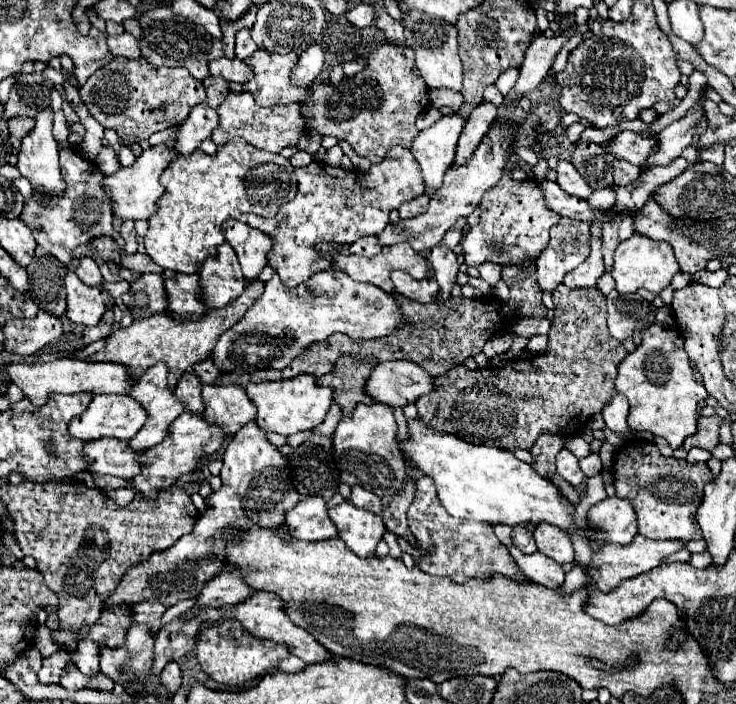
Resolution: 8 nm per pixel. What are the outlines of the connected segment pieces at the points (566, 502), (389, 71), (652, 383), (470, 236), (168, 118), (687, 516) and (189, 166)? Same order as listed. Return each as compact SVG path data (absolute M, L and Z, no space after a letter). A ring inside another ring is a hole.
M420 419L410 421L408 441L400 443L402 449L410 455L410 461L430 475L436 483L440 503L452 517L474 519L490 525L528 525L528 523L550 523L566 533L580 533L588 543L604 539L604 535L592 527L584 525L582 529L574 521L576 503L570 501L550 479L538 475L532 465L518 461L508 449L474 445L466 443L450 433L432 431Z
M384 43L370 53L368 65L360 73L344 77L340 85L312 83L310 95L300 105L300 113L308 127L320 135L344 139L356 155L378 163L394 145L412 145L418 135L414 121L430 105L428 91L424 79L414 73L414 51L406 45Z
M658 323L644 329L642 343L618 365L616 391L624 393L630 403L628 427L632 431L650 431L664 437L672 449L678 449L688 435L696 433L698 401L708 397L700 371L684 351L680 331L666 329Z
M504 171L500 183L492 187L488 195L484 195L480 207L480 223L470 227L460 241L464 263L468 267L478 267L484 261L494 261L500 265L524 265L526 259L536 259L548 245L550 227L560 219L544 205L536 181L514 181L510 171Z
M112 59L80 87L80 99L104 129L118 133L120 145L130 147L156 131L182 123L190 109L204 101L204 85L180 67L154 67L146 59L124 59L124 67L118 69L118 59Z
M630 441L618 447L614 455L614 487L616 495L628 499L638 515L638 533L648 539L676 539L692 541L702 539L702 531L696 523L696 507L704 495L704 485L712 481L706 463L682 465L674 457L660 455L654 443Z
M232 139L228 145L222 145L216 155L206 155L204 151L196 149L188 157L178 157L172 161L172 165L162 173L160 183L166 187L164 195L158 199L158 211L152 213L148 219L150 229L144 237L146 255L158 263L160 267L166 267L176 273L196 273L206 257L214 257L218 245L222 245L222 223L226 219L246 221L248 213L252 213L254 203L252 197L258 197L258 215L262 217L274 217L278 209L292 201L298 191L298 181L294 175L294 167L288 159L284 159L278 153L260 151L246 143L244 139Z

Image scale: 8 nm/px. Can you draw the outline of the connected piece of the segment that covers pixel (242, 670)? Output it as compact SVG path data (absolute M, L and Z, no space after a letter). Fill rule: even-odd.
M220 621L216 627L206 627L200 633L200 639L196 643L196 659L202 667L202 671L212 677L216 683L224 683L228 687L240 687L244 683L254 681L256 677L262 677L274 669L278 669L278 663L290 655L286 645L260 639L250 635L240 621Z

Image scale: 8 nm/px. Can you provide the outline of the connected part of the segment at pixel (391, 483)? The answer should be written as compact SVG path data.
M360 403L352 417L342 417L334 433L334 449L340 469L340 479L350 487L362 485L380 497L392 497L404 489L406 483L406 461L396 443L396 419L394 409L382 403L364 405Z

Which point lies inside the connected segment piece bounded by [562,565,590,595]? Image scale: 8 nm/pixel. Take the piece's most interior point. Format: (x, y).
(577, 577)

